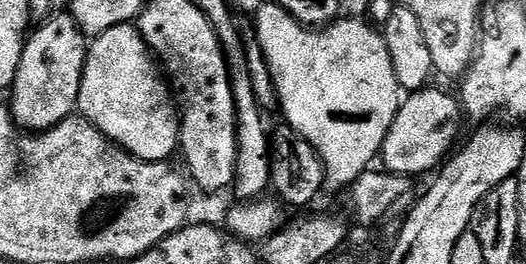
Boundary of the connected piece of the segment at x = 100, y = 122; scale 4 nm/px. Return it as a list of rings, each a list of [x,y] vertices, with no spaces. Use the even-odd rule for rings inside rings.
[[[133,22],[121,23],[108,29],[103,35],[98,35],[92,39],[86,52],[86,64],[82,70],[82,80],[80,81],[80,93],[78,94],[77,110],[80,112],[81,118],[87,119],[92,126],[102,132],[111,143],[119,146],[122,150],[127,151],[130,155],[134,155],[138,159],[143,159],[149,163],[164,163],[171,157],[170,154],[179,150],[178,141],[178,125],[180,116],[176,110],[175,100],[172,98],[171,88],[168,86],[167,80],[160,74],[159,64],[156,62],[155,56],[152,54],[146,42],[143,41],[142,35],[138,32],[137,26]]]

